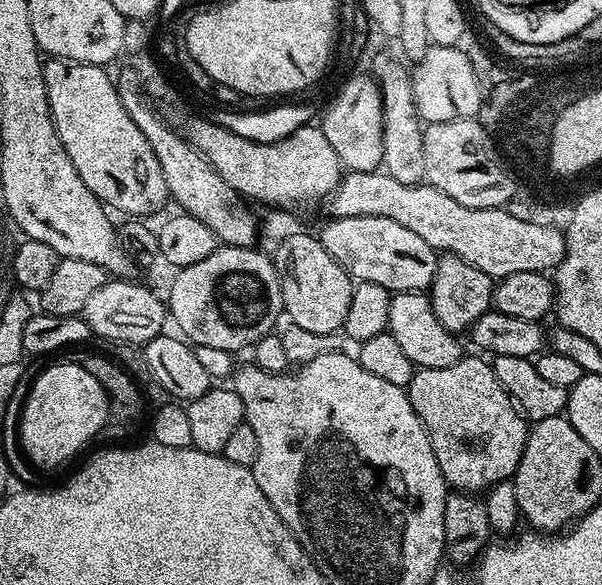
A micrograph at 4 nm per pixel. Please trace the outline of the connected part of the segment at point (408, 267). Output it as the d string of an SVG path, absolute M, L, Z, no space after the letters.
M344 217L325 220L326 224L316 231L318 239L332 253L350 278L360 283L384 285L392 293L399 291L425 292L436 273L438 255L412 229L404 229L388 217Z

